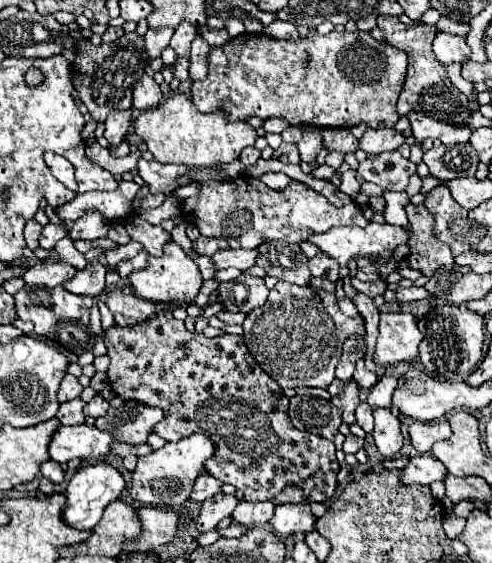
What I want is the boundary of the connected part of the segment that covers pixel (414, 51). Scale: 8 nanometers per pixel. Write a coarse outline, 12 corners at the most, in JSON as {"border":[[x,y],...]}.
{"border":[[379,16],[385,40],[407,52],[397,112],[469,126],[475,104],[437,62],[429,24]]}

